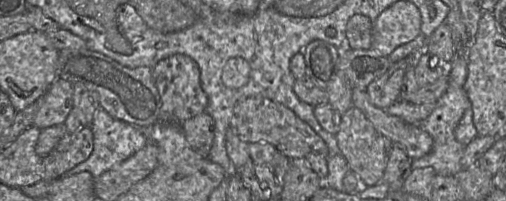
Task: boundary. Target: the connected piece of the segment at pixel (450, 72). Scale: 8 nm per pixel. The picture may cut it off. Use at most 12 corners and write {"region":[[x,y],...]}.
{"region":[[467,50],[447,65],[448,88],[418,123],[430,134],[430,153],[412,169],[455,176],[465,146],[455,129],[471,102],[464,89]]}

